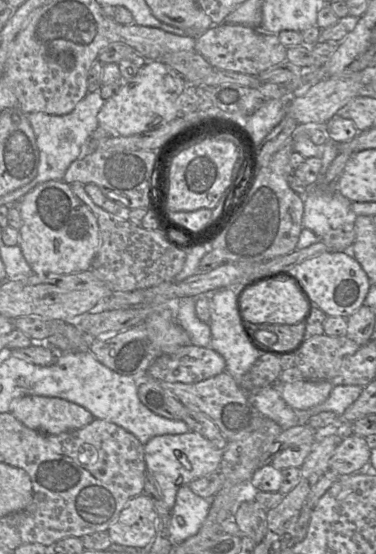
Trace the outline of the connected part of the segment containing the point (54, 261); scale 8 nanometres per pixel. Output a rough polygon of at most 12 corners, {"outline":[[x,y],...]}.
{"outline":[[63,180],[18,202],[33,273],[89,270],[101,244],[91,209]]}

